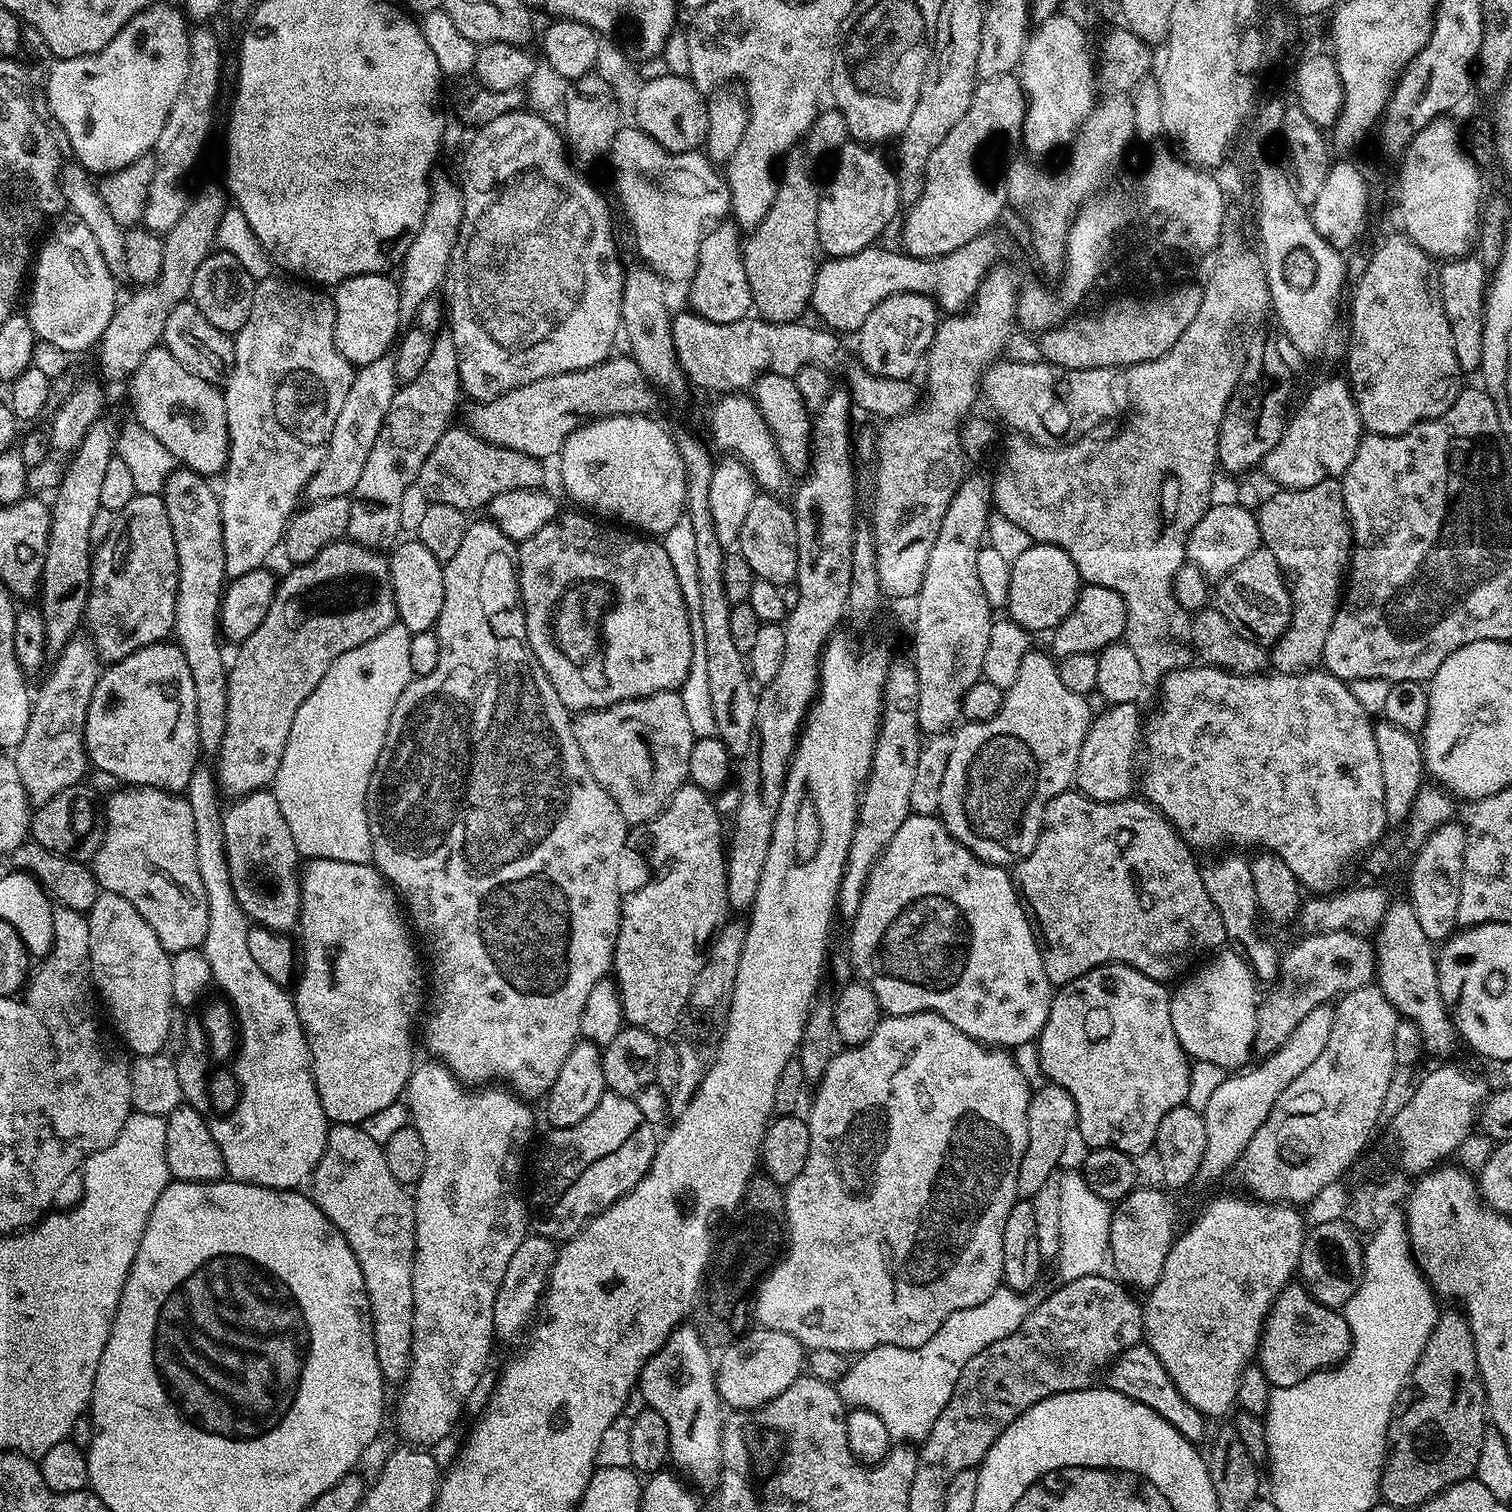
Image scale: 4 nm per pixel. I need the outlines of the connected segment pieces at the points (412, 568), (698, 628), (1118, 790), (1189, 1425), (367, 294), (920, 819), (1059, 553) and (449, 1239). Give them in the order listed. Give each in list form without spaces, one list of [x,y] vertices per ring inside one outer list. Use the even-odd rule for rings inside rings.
[[[418,538],[397,543],[389,555],[391,585],[394,587],[397,621],[414,633],[431,631],[445,601],[443,563]]]
[[[682,518],[666,530],[662,543],[670,563],[674,566],[674,574],[678,576],[678,586],[682,586],[682,598],[688,607],[688,616],[692,620],[692,657],[690,670],[684,684],[679,688],[682,706],[686,706],[690,726],[699,737],[715,737],[714,709],[710,706],[710,685],[706,675],[706,646],[702,638],[702,593],[698,586],[697,544],[694,543],[694,526],[687,518]]]
[[[1135,703],[1109,704],[1103,712],[1093,715],[1082,742],[1082,754],[1078,754],[1074,781],[1075,787],[1083,796],[1112,804],[1116,800],[1127,800],[1133,795],[1138,784],[1134,775],[1138,768],[1138,749],[1142,744],[1142,716],[1140,720],[1138,708]]]
[[[1147,1342],[1130,1346],[1130,1350],[1126,1350],[1107,1369],[1107,1376],[1107,1387],[1118,1394],[1126,1394],[1126,1398],[1134,1398],[1134,1402],[1142,1402],[1142,1406],[1150,1406],[1150,1410],[1166,1418],[1166,1422],[1170,1422],[1170,1426],[1174,1426],[1174,1430],[1181,1432],[1188,1440],[1200,1442],[1203,1438],[1206,1417],[1194,1410],[1194,1406],[1190,1406],[1182,1394],[1178,1394],[1178,1386],[1174,1386],[1170,1374],[1166,1374],[1166,1366],[1158,1362],[1158,1354],[1154,1354]]]
[[[375,272],[362,274],[335,285],[334,342],[342,354],[354,366],[378,362],[389,355],[398,340],[396,327],[402,323],[400,315],[400,286],[391,275]]]
[[[909,814],[906,822],[902,822],[902,826],[898,826],[898,834],[894,834],[894,838],[890,838],[890,846],[886,846],[886,850],[878,858],[878,862],[872,868],[870,878],[866,882],[866,890],[862,894],[862,906],[858,910],[858,914],[850,921],[852,933],[848,936],[848,956],[852,959],[852,968],[856,971],[855,975],[864,983],[870,986],[870,990],[874,990],[874,998],[878,998],[881,1013],[889,1016],[909,1016],[915,1012],[936,1012],[942,1018],[946,1018],[946,1022],[954,1022],[954,1026],[958,1026],[958,1030],[962,1030],[962,1034],[966,1034],[970,1038],[974,1038],[978,1043],[991,1046],[994,1048],[1003,1048],[1005,1050],[1015,1050],[1022,1042],[1030,1042],[1039,1037],[1044,1023],[1048,1017],[1048,1011],[1052,1005],[1052,997],[1054,995],[1054,985],[1046,978],[1046,970],[1042,966],[1042,958],[1040,957],[1040,947],[1036,944],[1036,933],[1032,931],[1032,923],[1028,921],[1028,916],[1024,913],[1024,905],[1020,902],[1020,895],[1016,892],[1016,886],[1012,883],[1012,877],[1007,867],[998,864],[985,864],[983,860],[979,860],[977,856],[970,850],[966,850],[966,846],[962,846],[952,837],[946,830],[946,826],[940,821],[939,815],[935,816],[918,816]]]
[[[1032,542],[1029,548],[1014,558],[1010,570],[1010,598],[1007,615],[1016,624],[1021,624],[1030,634],[1051,633],[1074,610],[1080,597],[1082,581],[1074,558],[1053,544]]]
[[[443,1062],[417,1063],[412,1070],[406,1089],[406,1103],[411,1123],[422,1134],[422,1142],[426,1146],[426,1170],[422,1178],[414,1186],[416,1201],[416,1253],[414,1254],[414,1330],[412,1331],[412,1361],[408,1367],[408,1377],[402,1381],[404,1393],[396,1404],[396,1424],[412,1446],[432,1446],[444,1440],[452,1432],[452,1427],[460,1420],[460,1411],[464,1403],[472,1396],[472,1391],[480,1384],[484,1371],[488,1368],[488,1359],[492,1356],[492,1340],[494,1341],[494,1298],[498,1294],[498,1286],[502,1286],[502,1274],[506,1274],[506,1265],[514,1258],[514,1250],[522,1246],[524,1237],[530,1232],[530,1208],[520,1197],[520,1175],[524,1172],[524,1151],[532,1140],[532,1131],[536,1128],[536,1116],[531,1112],[529,1101],[523,1096],[504,1086],[484,1086],[473,1090],[465,1086],[452,1075],[448,1065]]]

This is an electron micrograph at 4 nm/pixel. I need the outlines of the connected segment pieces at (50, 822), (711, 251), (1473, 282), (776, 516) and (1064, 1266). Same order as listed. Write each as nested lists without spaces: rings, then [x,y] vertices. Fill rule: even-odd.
[[[81,782],[54,794],[50,802],[39,805],[30,816],[30,836],[35,843],[46,846],[59,856],[88,864],[96,856],[104,840],[104,818],[98,814],[97,797],[87,783]]]
[[[721,222],[702,238],[702,246],[698,250],[698,266],[687,288],[688,300],[692,303],[689,304],[691,311],[710,322],[738,322],[753,311],[742,251],[742,232],[735,223]]]
[[[1469,254],[1458,256],[1455,260],[1443,261],[1438,271],[1442,310],[1446,310],[1446,322],[1450,322],[1450,338],[1454,338],[1454,358],[1458,358],[1461,373],[1476,372],[1482,368],[1486,360],[1482,342],[1486,331],[1484,294],[1490,283],[1489,269],[1482,266],[1482,262],[1475,254]]]
[[[757,494],[754,502],[750,502],[750,510],[742,522],[742,534],[738,541],[738,550],[746,562],[750,562],[750,570],[756,575],[757,580],[765,580],[771,584],[781,586],[795,585],[798,574],[798,530],[796,529],[796,515],[787,503],[780,501],[776,494]]]
[[[1083,1171],[1068,1172],[1059,1177],[1062,1190],[1062,1214],[1060,1215],[1060,1250],[1054,1263],[1064,1271],[1064,1280],[1095,1276],[1109,1259],[1108,1239],[1112,1225],[1113,1205],[1098,1198],[1086,1182]]]

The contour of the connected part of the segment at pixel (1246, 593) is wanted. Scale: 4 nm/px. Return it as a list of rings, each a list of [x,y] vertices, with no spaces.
[[[1261,546],[1250,554],[1250,558],[1242,558],[1242,562],[1238,562],[1238,566],[1234,566],[1234,570],[1215,585],[1214,607],[1244,639],[1263,646],[1271,646],[1280,640],[1290,626],[1292,599],[1274,554]]]

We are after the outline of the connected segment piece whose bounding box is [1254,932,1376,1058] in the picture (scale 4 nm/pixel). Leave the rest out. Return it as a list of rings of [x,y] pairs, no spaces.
[[[1313,932],[1303,937],[1280,957],[1280,975],[1274,981],[1272,993],[1259,1001],[1256,1010],[1256,1042],[1254,1052],[1263,1058],[1278,1050],[1294,1028],[1310,1010],[1331,1005],[1347,992],[1373,983],[1376,974],[1376,954],[1371,939],[1354,932]]]

